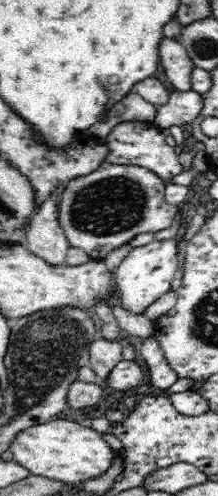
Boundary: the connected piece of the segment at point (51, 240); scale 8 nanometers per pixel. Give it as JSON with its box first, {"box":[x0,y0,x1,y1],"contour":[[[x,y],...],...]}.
{"box":[25,187,70,267],"contour":[[[64,187],[53,190],[49,198],[45,198],[37,208],[28,224],[25,244],[29,252],[55,267],[66,264],[66,254],[70,247],[58,219],[63,191]]]}

